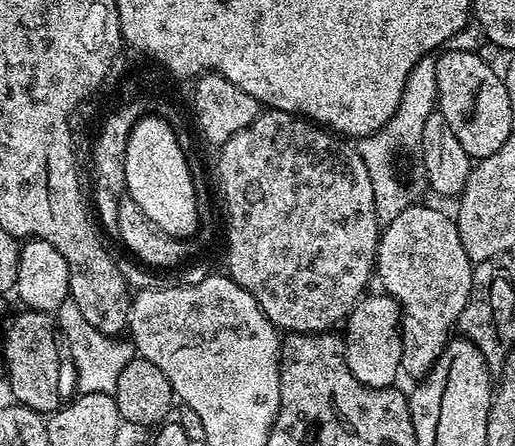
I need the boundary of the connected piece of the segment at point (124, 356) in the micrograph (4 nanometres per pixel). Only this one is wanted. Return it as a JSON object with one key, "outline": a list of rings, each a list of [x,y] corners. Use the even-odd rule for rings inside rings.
{"outline":[[[70,297],[59,306],[57,325],[67,348],[68,358],[75,367],[78,392],[86,395],[97,392],[114,394],[121,371],[135,357],[134,346],[130,342],[101,333],[87,321],[77,303]]]}

